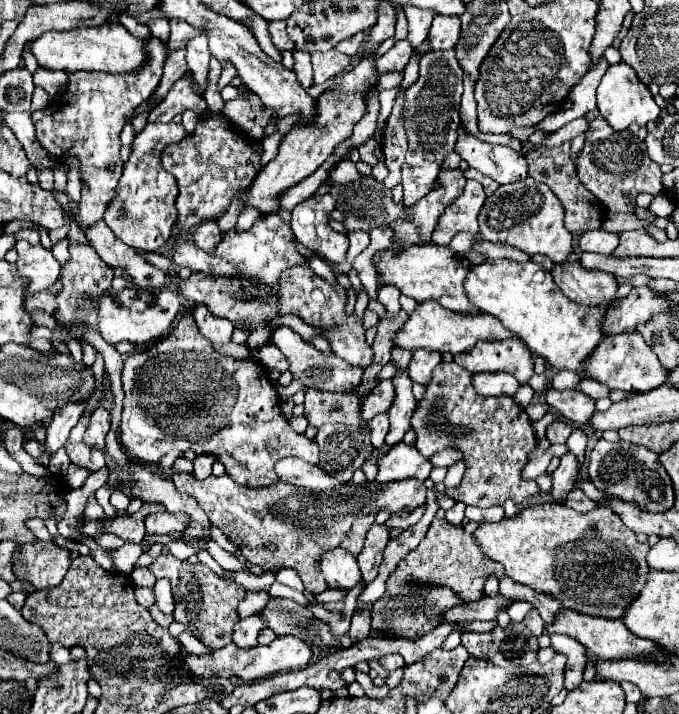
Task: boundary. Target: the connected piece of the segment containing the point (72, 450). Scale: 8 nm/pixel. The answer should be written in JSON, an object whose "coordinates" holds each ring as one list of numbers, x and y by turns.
{"coordinates":[[66,442,66,452,70,456,70,460,78,466,84,466,88,470,98,470,102,468,106,462,104,462,104,454,98,452,98,450,92,450,92,448,86,448,86,444,72,444,72,442]]}

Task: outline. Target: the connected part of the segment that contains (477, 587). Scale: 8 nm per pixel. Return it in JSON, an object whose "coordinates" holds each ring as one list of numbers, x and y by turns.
{"coordinates":[[434,520,428,528,428,534,422,538,418,548,414,548,396,568,396,572,388,578,388,594,390,596,402,596,404,590,400,588,404,582,422,582,422,584,440,584,450,586,454,592,460,594,464,602,480,600,484,596,484,582,490,574,496,574,496,578,504,576,502,564,490,560,482,550,476,546,474,536,462,532,462,526,454,526,448,520]]}

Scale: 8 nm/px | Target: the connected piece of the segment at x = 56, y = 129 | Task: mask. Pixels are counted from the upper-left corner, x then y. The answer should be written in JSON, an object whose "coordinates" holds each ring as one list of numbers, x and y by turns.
{"coordinates":[[172,20,170,38,158,40,150,38,146,44,146,52,150,52,150,64,142,68,142,72,134,72,134,76,110,76,106,72,74,72,68,76,68,90,50,102,48,108,32,112,32,122,36,128,36,140,54,156,76,156,82,164,82,178,88,182,88,190,82,192,78,202,78,212,72,216,80,230,84,232,90,224,102,220,102,214,108,202,116,196,114,190,122,176,122,160,120,160,120,130,126,120,132,116,134,108,152,96,156,90,162,64,170,52,184,48,186,40,202,34,200,30,188,26,182,20]]}

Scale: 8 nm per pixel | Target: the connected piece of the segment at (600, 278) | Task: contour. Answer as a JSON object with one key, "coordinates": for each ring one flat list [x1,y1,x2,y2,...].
{"coordinates":[[578,262,556,264,552,270,552,278,570,300,582,306,610,304,620,288,614,274,584,270]]}

